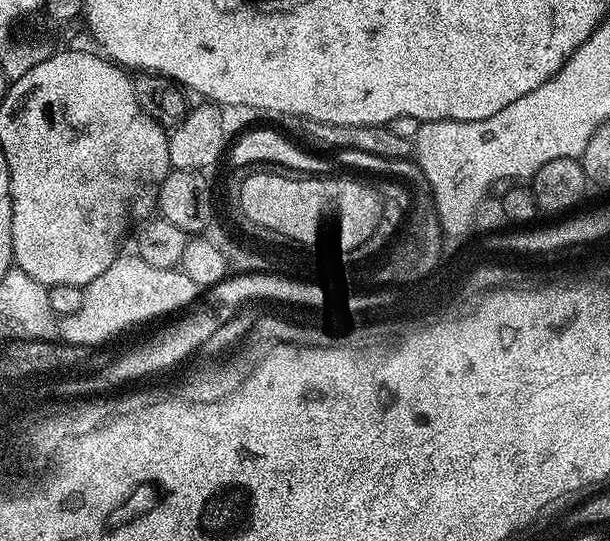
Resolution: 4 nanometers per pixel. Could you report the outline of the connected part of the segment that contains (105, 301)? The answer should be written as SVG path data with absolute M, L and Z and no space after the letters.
M135 254L117 255L116 261L94 282L84 288L82 304L76 314L59 319L58 332L67 344L76 348L102 344L120 332L124 332L136 324L142 324L155 316L168 316L179 308L184 308L198 293L198 287L179 267L159 268L150 266L141 256Z

